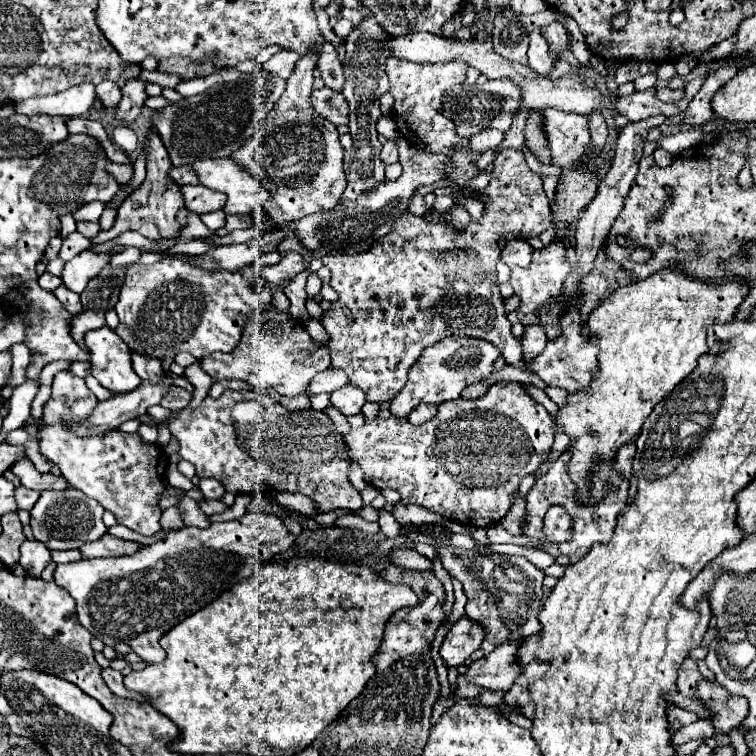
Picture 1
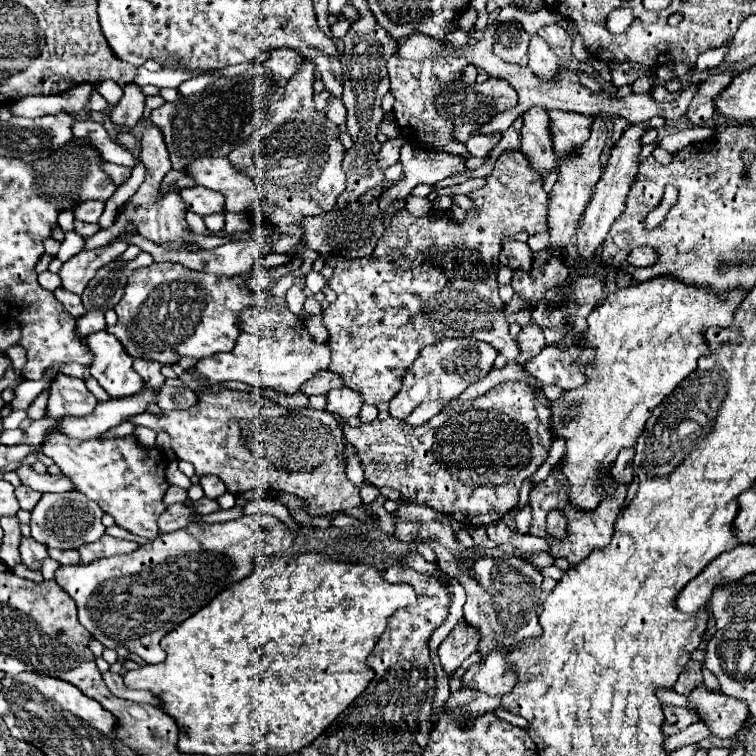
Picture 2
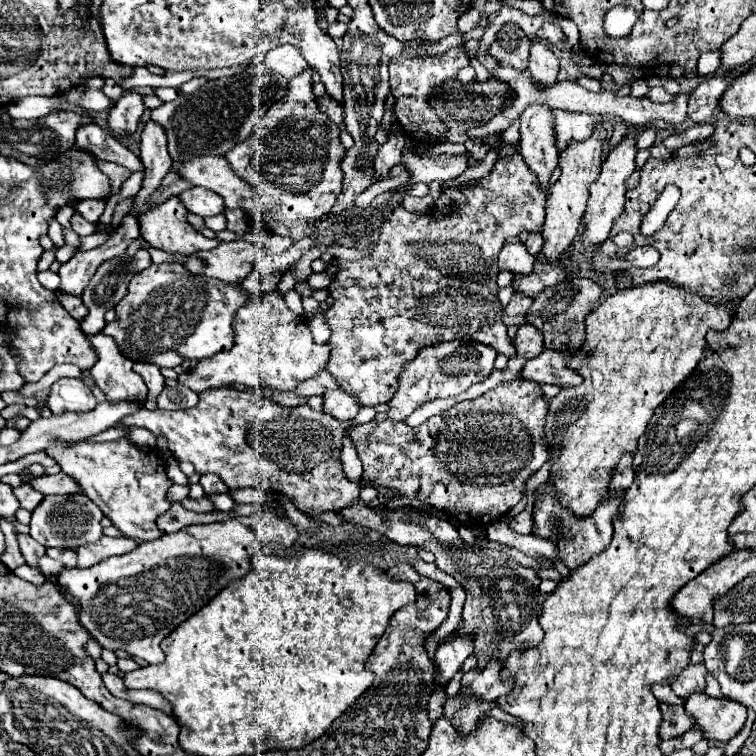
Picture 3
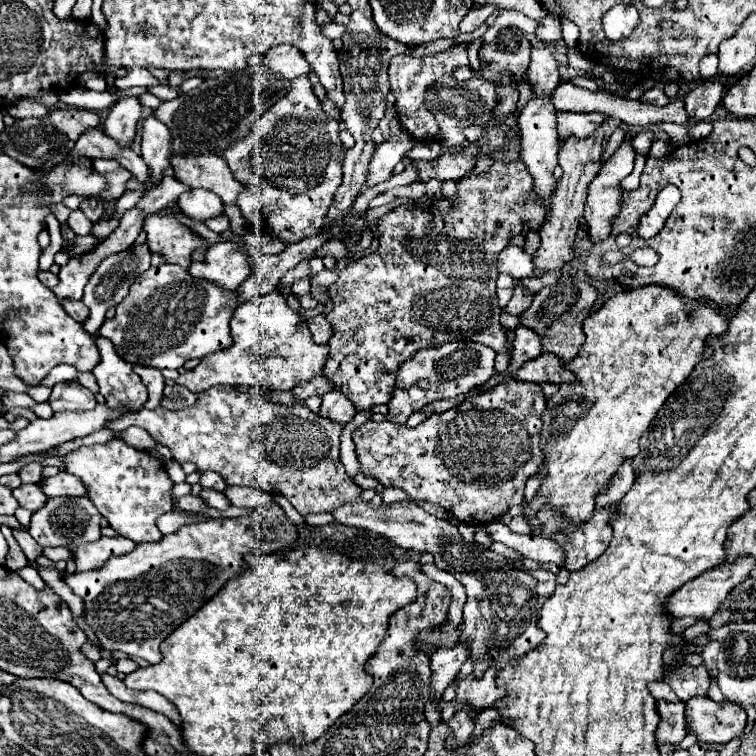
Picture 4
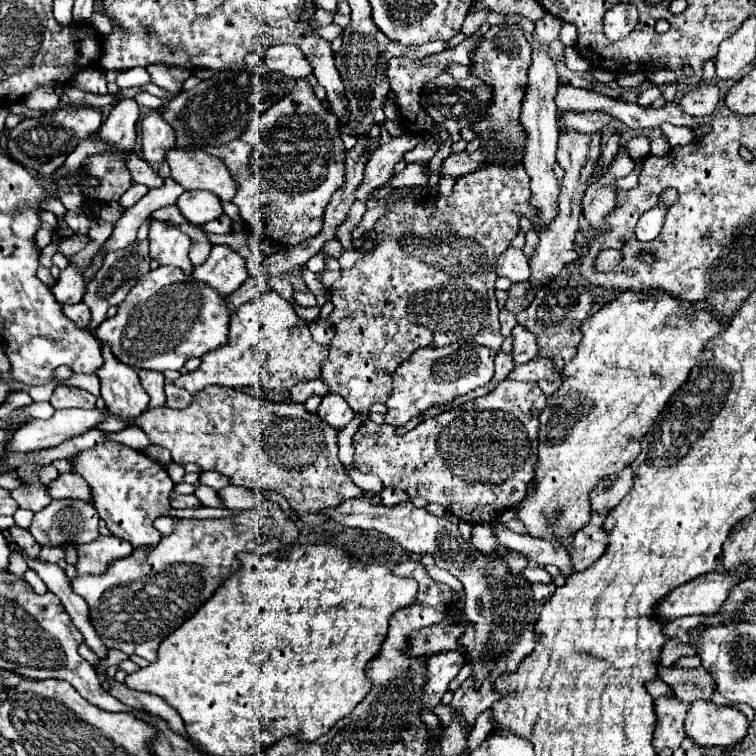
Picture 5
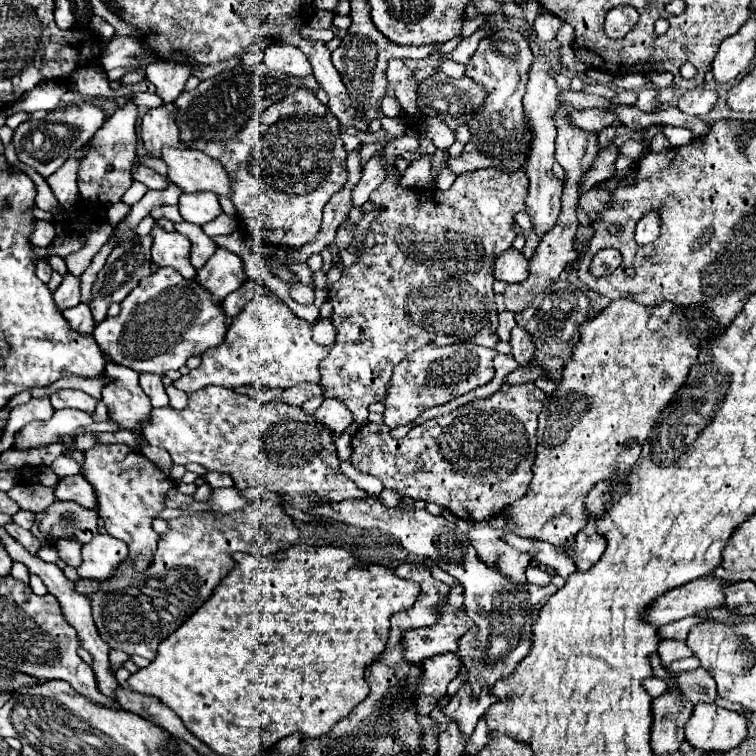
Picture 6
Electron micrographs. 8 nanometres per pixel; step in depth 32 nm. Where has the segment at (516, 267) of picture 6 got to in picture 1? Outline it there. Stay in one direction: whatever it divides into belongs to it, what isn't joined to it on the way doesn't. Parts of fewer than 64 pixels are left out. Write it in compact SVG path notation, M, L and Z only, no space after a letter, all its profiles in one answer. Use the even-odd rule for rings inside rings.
M508 240L502 248L502 260L510 266L520 266L520 268L528 268L530 260L532 260L532 246L526 240Z

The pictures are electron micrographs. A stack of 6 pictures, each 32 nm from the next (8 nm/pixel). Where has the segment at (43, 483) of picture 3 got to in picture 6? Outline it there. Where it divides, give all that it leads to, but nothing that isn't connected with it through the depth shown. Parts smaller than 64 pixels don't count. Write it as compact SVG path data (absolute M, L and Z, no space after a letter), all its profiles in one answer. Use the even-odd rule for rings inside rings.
M80 474L62 478L62 480L56 484L56 498L58 498L58 500L76 502L76 504L80 504L82 508L90 508L90 510L98 512L96 492L94 492L92 484L88 484L88 480L82 478Z

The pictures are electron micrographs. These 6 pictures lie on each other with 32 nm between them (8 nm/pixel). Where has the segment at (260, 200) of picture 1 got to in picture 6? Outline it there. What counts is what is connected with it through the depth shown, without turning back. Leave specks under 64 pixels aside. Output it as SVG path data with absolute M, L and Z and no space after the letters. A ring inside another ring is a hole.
M164 146L162 160L168 166L168 180L184 194L210 191L218 196L231 196L230 180L220 168L220 162L204 156L204 152L184 146Z

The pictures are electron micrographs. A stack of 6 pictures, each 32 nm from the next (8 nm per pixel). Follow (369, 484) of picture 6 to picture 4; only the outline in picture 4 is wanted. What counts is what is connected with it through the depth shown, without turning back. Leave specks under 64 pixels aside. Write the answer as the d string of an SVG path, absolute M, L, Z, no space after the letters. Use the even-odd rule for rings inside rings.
M362 472L354 476L354 482L356 482L356 484L360 486L360 488L372 488L372 490L376 490L378 494L380 494L380 492L383 492L384 490L384 486L376 482L376 478L370 478L370 476L366 476L366 474L362 474Z

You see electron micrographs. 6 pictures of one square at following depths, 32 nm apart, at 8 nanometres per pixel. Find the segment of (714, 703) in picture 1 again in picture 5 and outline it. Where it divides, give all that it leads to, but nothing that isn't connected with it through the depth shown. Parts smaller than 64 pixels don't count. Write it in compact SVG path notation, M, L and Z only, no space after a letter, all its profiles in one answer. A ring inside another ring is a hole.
M696 700L690 704L688 720L684 722L686 736L702 748L734 746L746 736L746 728L748 720L742 712L704 700Z

